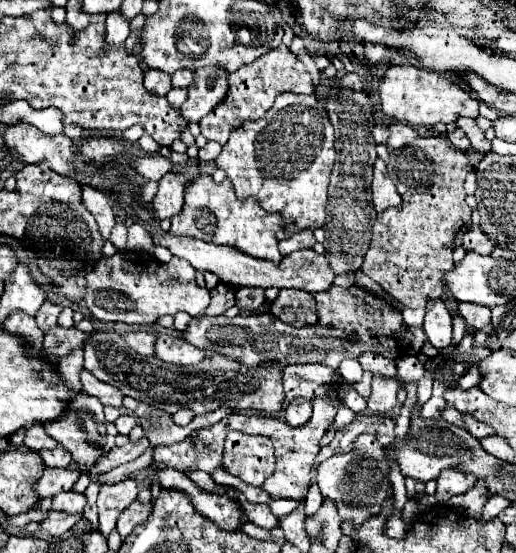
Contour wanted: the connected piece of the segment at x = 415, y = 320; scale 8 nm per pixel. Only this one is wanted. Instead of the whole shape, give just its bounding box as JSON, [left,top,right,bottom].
[403,309,425,327]

